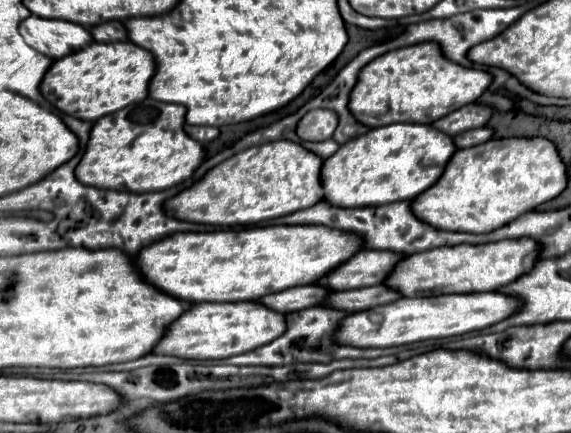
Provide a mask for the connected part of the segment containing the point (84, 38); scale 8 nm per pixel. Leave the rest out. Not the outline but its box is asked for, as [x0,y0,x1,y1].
[20,16,92,60]

